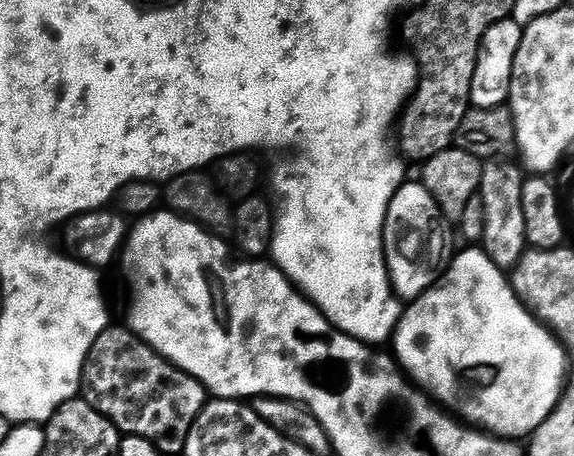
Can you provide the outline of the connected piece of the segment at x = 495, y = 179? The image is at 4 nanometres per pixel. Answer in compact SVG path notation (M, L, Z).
M490 159L482 166L480 204L484 224L480 245L502 270L510 271L528 248L524 215L524 187L527 178L522 177L524 169L521 164L513 165L512 162L506 160L510 159Z

